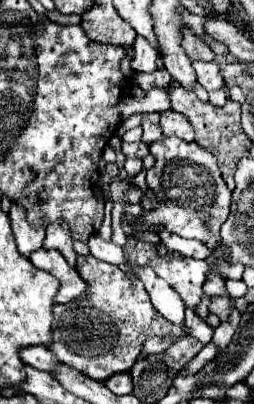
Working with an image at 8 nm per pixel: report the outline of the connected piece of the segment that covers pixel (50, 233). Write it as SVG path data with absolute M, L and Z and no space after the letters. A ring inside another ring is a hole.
M52 223L46 227L46 239L44 239L44 249L56 249L64 255L70 267L76 263L76 251L72 249L72 235L66 223Z

